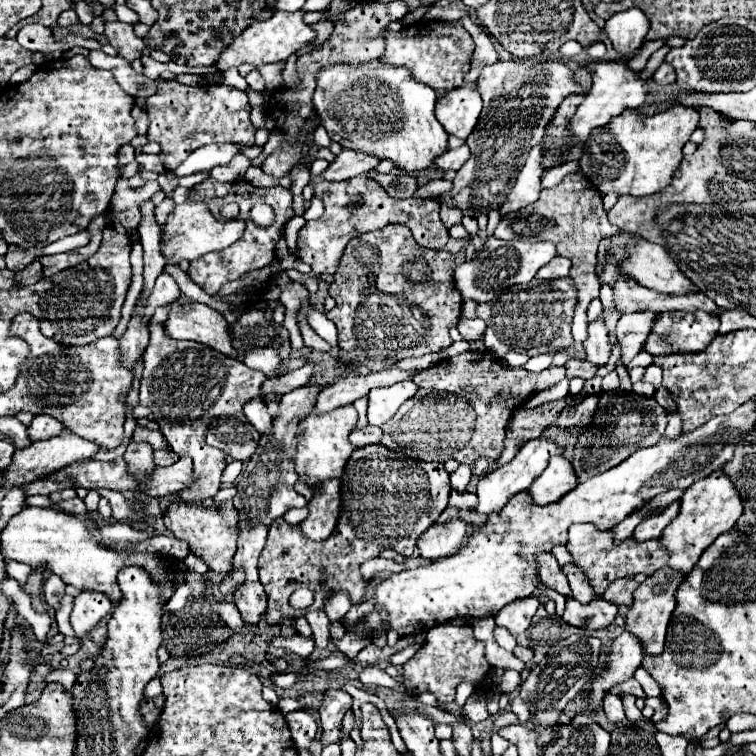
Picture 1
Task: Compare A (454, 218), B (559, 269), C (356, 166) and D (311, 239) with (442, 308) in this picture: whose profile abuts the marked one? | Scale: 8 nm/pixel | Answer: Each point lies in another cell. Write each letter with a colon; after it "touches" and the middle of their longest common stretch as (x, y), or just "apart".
A: apart
B: apart
C: apart
D: touches (382, 228)

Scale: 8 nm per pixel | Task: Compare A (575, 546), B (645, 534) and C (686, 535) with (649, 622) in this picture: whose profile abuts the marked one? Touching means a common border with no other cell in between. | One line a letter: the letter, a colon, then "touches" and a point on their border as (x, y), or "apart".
A: touches (655, 571)
B: apart
C: touches (672, 572)

